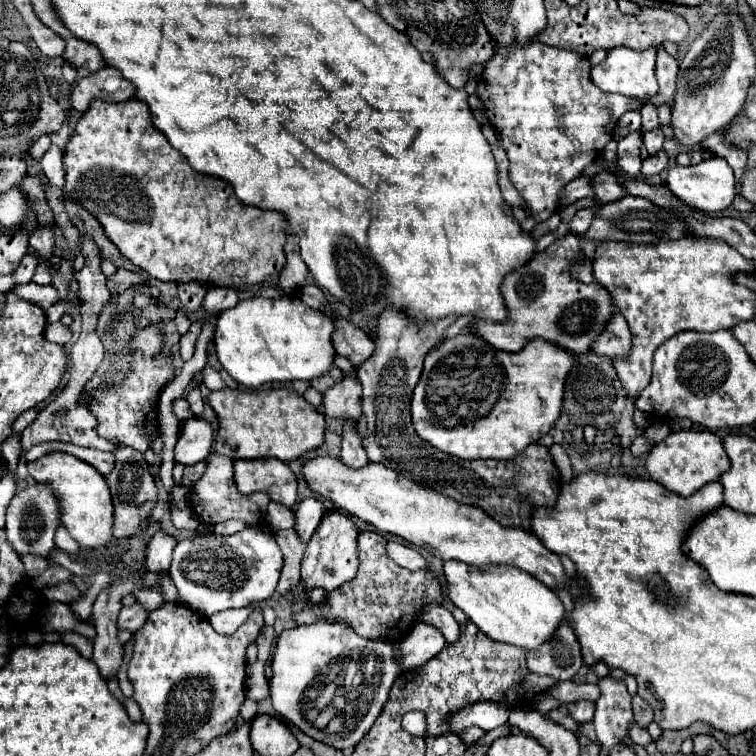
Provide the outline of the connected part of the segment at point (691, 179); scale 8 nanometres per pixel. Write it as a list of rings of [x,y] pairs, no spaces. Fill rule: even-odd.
[[[711,158],[697,166],[673,166],[667,176],[667,188],[685,204],[691,208],[703,210],[703,212],[721,212],[727,210],[735,198],[735,182],[733,182],[733,170],[727,164],[725,158]]]

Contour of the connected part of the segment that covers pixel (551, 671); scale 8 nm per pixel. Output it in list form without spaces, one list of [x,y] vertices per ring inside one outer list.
[[[567,620],[561,622],[549,642],[537,650],[529,650],[527,666],[531,672],[553,676],[557,681],[573,680],[577,676],[583,666],[583,656]]]

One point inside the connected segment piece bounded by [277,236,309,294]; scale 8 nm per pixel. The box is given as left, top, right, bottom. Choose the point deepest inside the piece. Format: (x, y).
(293, 275)

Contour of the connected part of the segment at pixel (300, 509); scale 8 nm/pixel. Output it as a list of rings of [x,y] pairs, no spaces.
[[[307,498],[307,500],[297,504],[293,528],[297,530],[297,536],[301,538],[301,542],[305,542],[305,544],[309,542],[311,534],[319,526],[323,514],[325,514],[325,506],[317,498]]]

